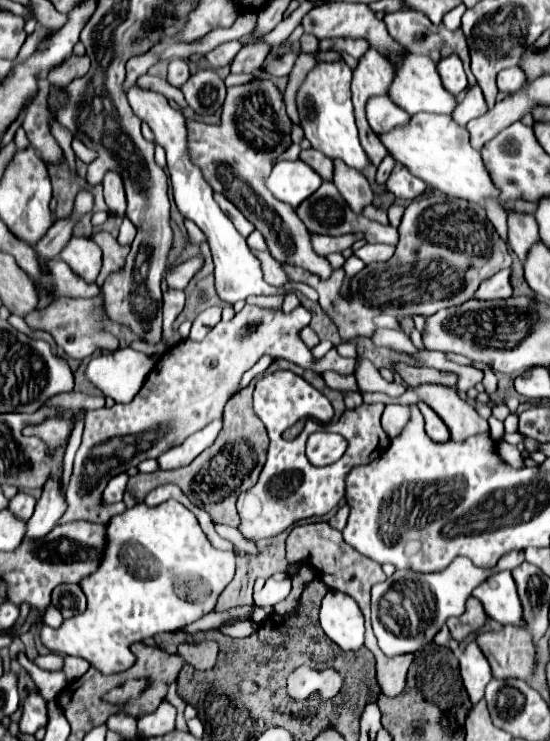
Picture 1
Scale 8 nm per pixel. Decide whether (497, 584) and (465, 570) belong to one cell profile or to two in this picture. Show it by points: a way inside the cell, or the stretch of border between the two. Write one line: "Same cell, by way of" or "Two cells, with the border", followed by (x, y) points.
Two cells, with the border (472, 596), (472, 591), (475, 591), (476, 587), (479, 587), (488, 577), (496, 573), (500, 573), (500, 571), (511, 572)

